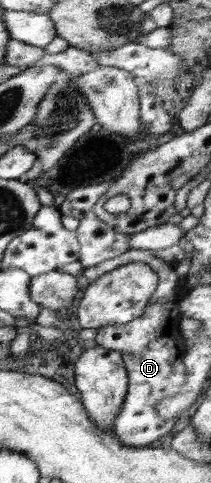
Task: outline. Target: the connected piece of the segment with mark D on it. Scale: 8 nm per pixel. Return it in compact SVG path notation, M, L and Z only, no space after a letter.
M129 249L115 258L101 262L94 267L84 267L83 276L89 279L98 278L126 264L141 262L149 265L159 277L158 287L151 296L144 314L134 318L124 325L111 325L94 330L94 335L99 344L108 349L121 351L124 365L128 369L128 392L121 405L120 414L115 418L113 432L125 446L137 448L154 447L175 426L177 417L163 420L156 404L164 398L177 394L184 385L186 368L183 362L187 346L181 339L178 322L181 320L179 302L187 291L186 277L180 277L175 271L176 264L171 264L157 257L154 250Z

